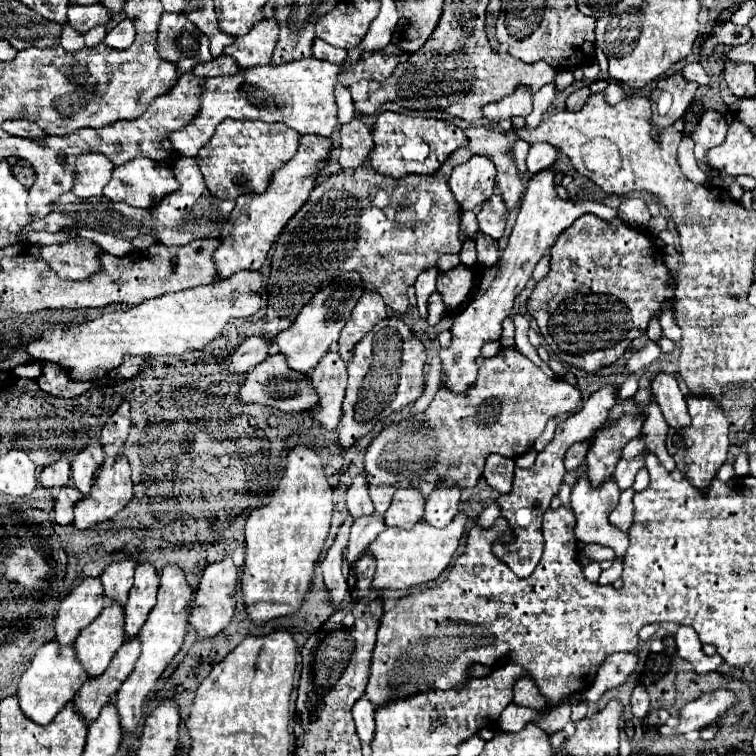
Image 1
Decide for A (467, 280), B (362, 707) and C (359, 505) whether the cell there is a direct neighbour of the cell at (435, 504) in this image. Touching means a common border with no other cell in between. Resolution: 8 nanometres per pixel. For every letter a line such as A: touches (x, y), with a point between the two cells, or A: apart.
A: apart
B: apart
C: apart

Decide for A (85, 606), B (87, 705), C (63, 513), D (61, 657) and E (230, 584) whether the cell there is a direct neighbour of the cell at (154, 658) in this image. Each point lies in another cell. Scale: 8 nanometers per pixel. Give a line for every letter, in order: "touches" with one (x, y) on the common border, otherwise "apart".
A: apart
B: touches (133, 666)
C: apart
D: apart
E: touches (190, 610)

